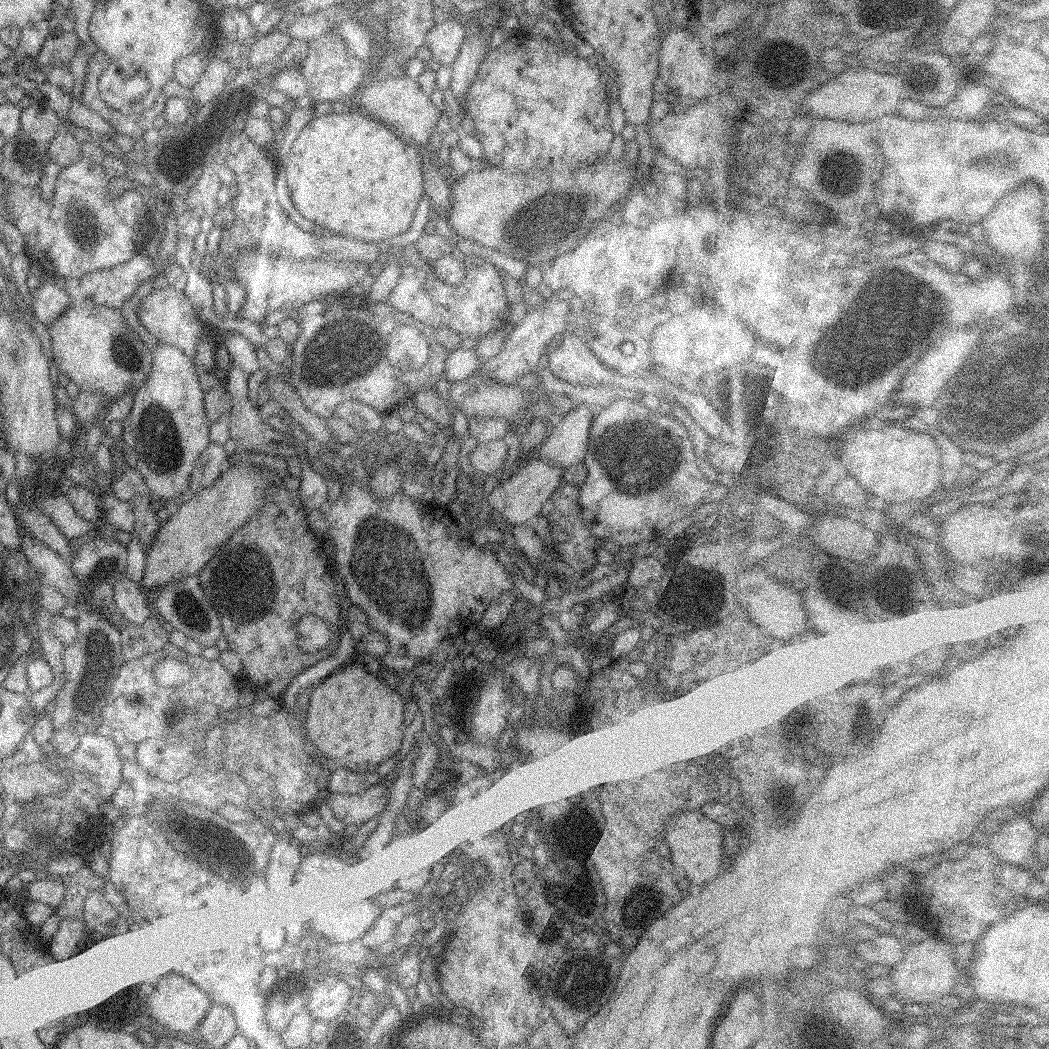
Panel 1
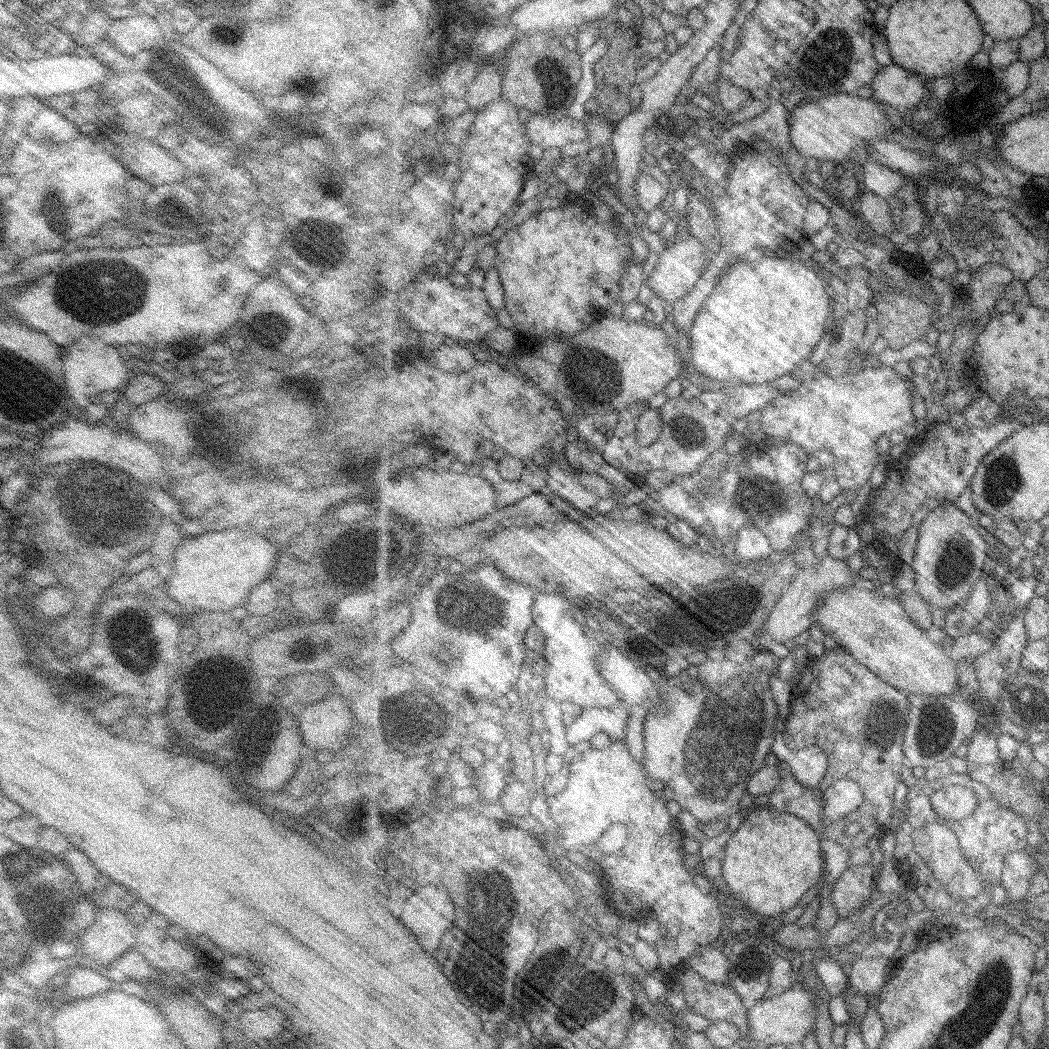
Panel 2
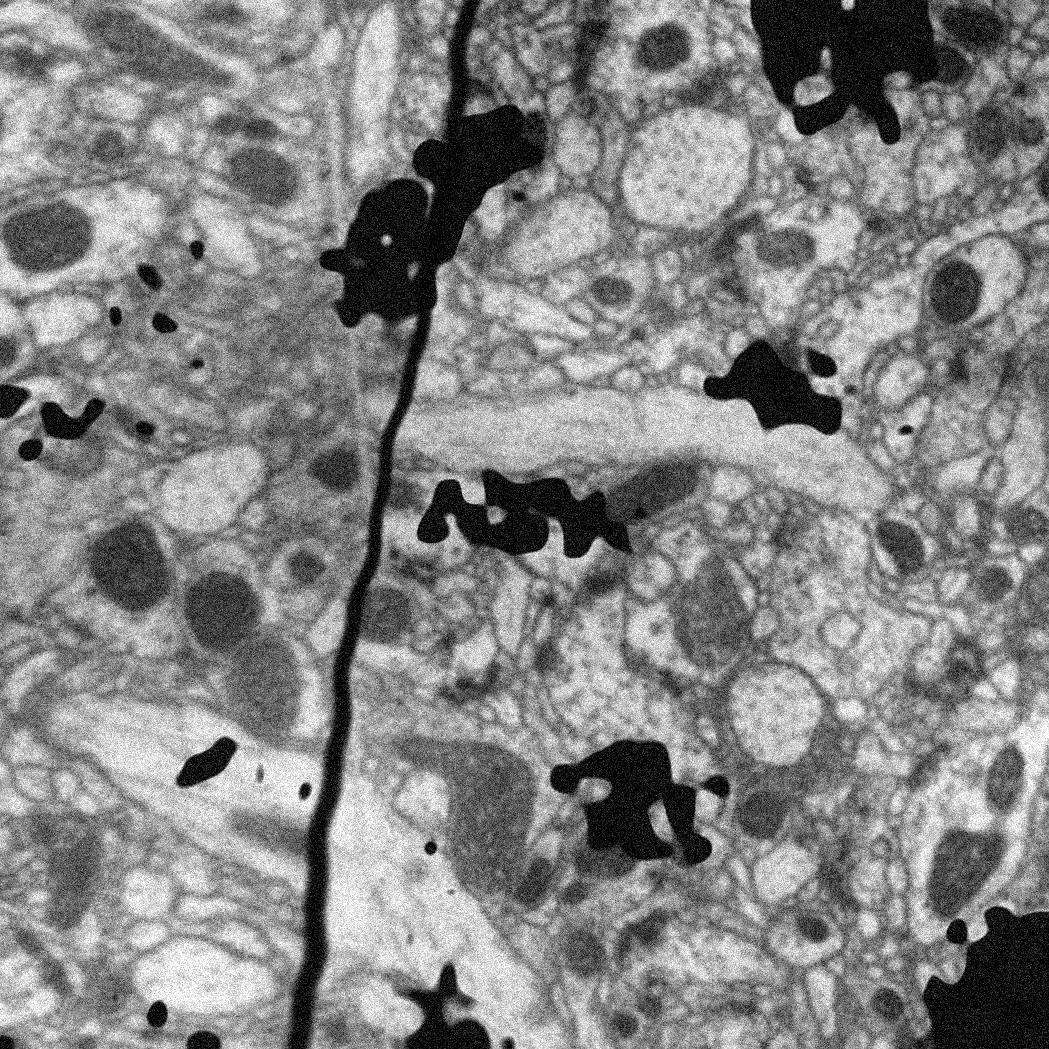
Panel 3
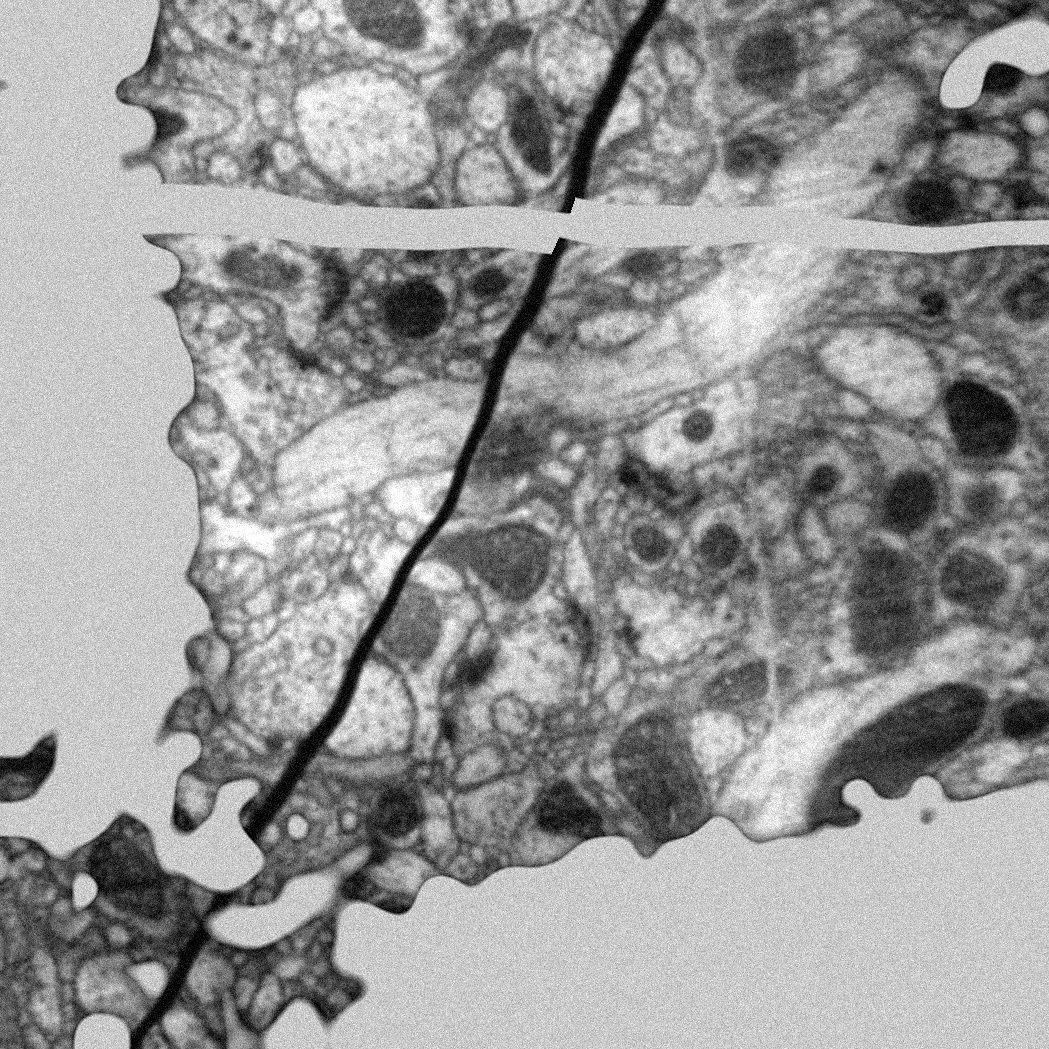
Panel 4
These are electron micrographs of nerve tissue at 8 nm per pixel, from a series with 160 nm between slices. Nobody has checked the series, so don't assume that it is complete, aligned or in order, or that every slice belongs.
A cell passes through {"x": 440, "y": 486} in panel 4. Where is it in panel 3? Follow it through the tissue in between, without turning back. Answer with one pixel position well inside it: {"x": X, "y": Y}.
{"x": 729, "y": 483}

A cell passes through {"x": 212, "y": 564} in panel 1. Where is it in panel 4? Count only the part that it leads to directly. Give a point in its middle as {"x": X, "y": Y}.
{"x": 282, "y": 687}

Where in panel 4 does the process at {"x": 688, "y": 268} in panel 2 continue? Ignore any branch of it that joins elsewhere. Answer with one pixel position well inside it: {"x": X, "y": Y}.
{"x": 486, "y": 107}

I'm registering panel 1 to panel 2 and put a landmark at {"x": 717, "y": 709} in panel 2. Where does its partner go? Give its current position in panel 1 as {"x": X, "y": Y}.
{"x": 405, "y": 565}

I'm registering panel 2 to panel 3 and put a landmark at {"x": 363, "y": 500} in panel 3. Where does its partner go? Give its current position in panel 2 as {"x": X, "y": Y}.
{"x": 375, "y": 594}

